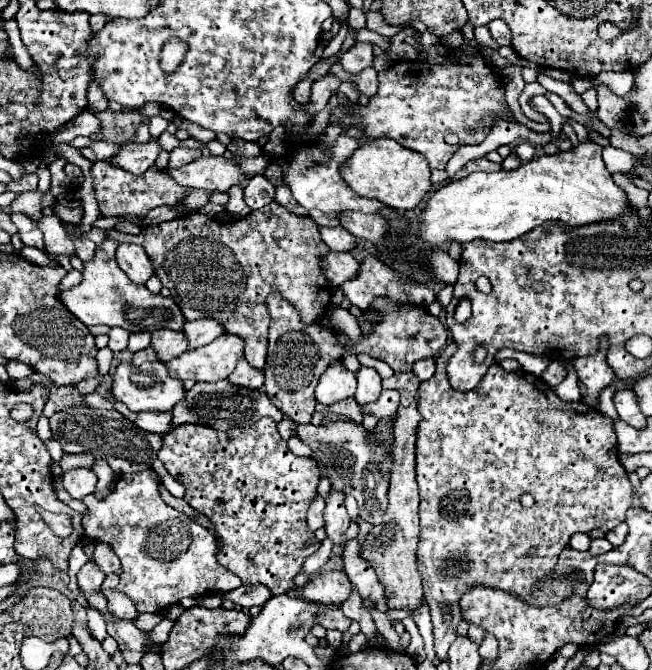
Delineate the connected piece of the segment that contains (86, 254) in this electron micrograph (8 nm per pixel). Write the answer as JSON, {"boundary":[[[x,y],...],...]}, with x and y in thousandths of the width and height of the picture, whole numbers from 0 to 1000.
{"boundary":[[[118,354],[115,372],[118,372],[118,384],[124,384],[127,390],[143,390],[143,384],[146,384],[146,363],[143,360]]]}

